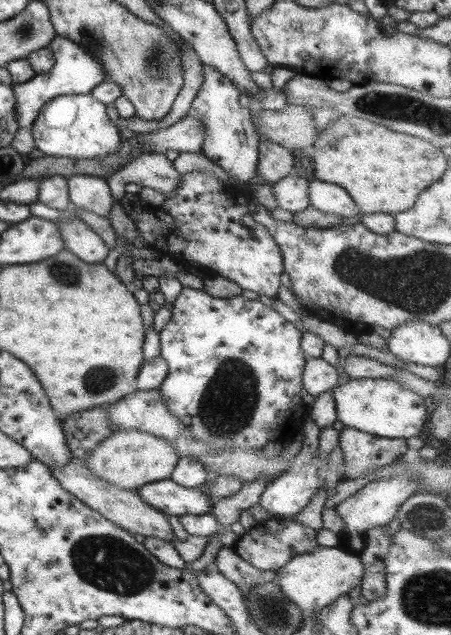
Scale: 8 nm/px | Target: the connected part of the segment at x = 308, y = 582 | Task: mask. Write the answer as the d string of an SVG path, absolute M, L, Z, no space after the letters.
M342 545L335 548L318 546L313 552L297 555L275 571L276 585L280 593L294 604L300 612L313 610L316 614L337 596L348 593L360 584L363 567L358 553L348 552Z

